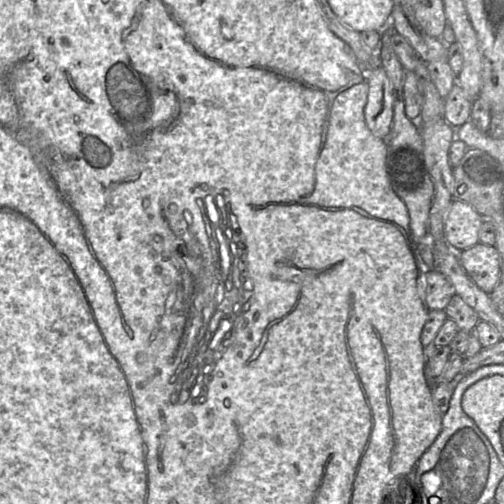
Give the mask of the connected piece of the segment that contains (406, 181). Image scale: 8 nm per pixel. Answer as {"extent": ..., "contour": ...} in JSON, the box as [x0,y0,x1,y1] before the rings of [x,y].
{"extent":[379,31,434,242],"contour":[[[393,31],[381,33],[379,58],[380,67],[384,69],[389,80],[393,115],[389,134],[382,139],[386,144],[386,167],[395,193],[404,202],[409,214],[409,226],[413,241],[424,242],[429,239],[429,211],[434,194],[433,179],[426,167],[423,139],[419,127],[407,118],[403,96],[403,67],[390,44]]]}

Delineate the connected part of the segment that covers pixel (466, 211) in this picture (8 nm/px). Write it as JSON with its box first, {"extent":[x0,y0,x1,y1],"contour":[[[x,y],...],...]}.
{"extent":[444,199,483,252],"contour":[[[453,199],[444,221],[444,238],[456,252],[479,242],[483,217],[468,203]]]}

